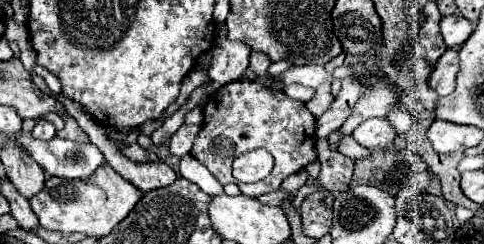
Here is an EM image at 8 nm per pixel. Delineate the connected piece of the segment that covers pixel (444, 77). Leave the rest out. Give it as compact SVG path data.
M447 49L443 57L437 61L435 71L429 77L429 87L439 95L449 95L455 91L455 75L459 71L459 59L455 49Z

